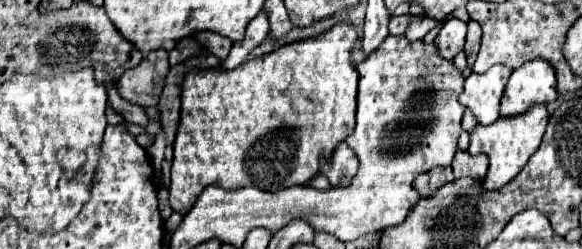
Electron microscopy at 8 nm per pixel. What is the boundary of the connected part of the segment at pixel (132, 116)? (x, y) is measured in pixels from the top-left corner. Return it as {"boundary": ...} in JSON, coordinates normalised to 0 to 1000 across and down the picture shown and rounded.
{"boundary":[[[191,345],[191,353],[184,361],[184,378],[187,378],[191,426],[198,434],[198,450],[204,450],[204,458],[211,466],[215,490],[225,490],[225,498],[235,498],[235,506],[246,506],[246,514],[253,506],[253,482],[256,482],[256,474],[253,474],[249,442],[246,442],[242,426],[225,418],[225,410],[218,410],[215,394],[208,394],[198,345]]]}

